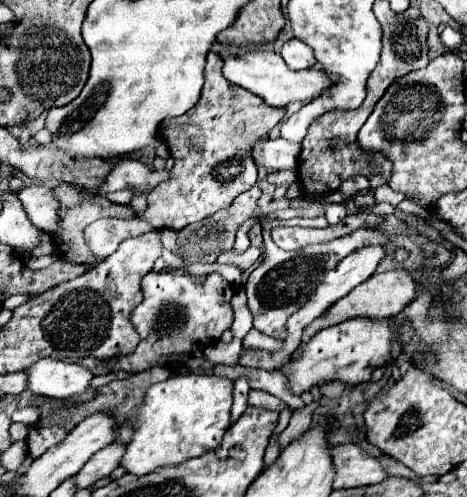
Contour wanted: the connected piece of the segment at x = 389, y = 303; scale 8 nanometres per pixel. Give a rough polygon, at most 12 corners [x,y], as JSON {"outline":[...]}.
{"outline":[[414,270],[374,274],[334,302],[316,332],[356,316],[396,316],[416,298]]}

